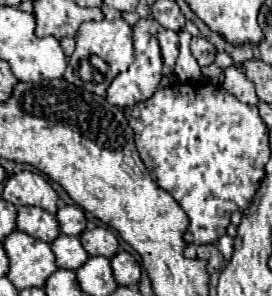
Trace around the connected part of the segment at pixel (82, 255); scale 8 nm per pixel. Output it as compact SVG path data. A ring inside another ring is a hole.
M58 235L50 243L50 247L56 257L56 265L62 269L76 271L76 267L80 267L80 263L84 263L84 259L88 259L88 253L84 251L80 239L72 237L72 235Z

